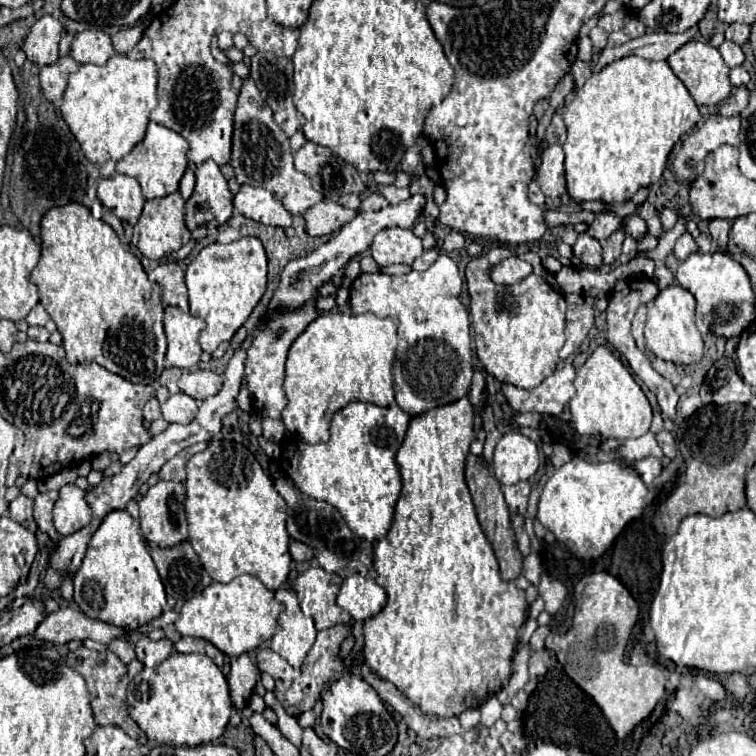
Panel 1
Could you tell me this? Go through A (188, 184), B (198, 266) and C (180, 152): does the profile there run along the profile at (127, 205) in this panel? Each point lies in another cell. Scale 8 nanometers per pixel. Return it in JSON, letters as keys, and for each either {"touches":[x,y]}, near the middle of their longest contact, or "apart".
{"A":"apart","B":"apart","C":{"touches":[137,182]}}

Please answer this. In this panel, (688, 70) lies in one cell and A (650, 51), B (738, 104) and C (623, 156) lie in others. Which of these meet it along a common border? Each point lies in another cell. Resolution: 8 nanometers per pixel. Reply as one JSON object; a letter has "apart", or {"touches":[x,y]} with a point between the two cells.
{"A":{"touches":[678,48]},"B":{"touches":[726,98]},"C":{"touches":[682,83]}}

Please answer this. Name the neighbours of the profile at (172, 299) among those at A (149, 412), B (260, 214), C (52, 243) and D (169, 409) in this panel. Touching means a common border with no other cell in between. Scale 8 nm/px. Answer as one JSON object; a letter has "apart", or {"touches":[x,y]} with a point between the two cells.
{"A":"apart","B":"apart","C":{"touches":[158,292]},"D":"apart"}

